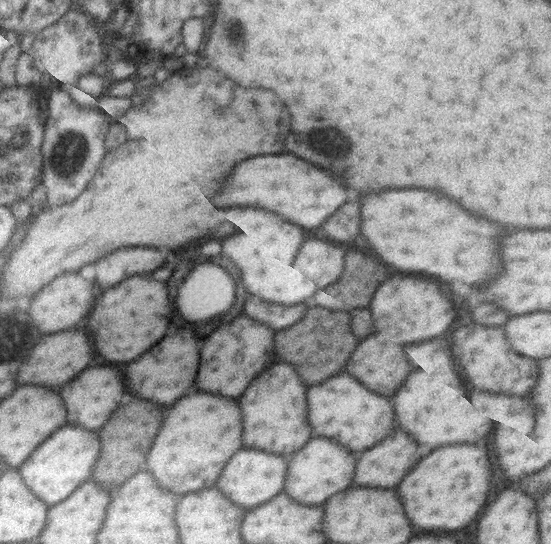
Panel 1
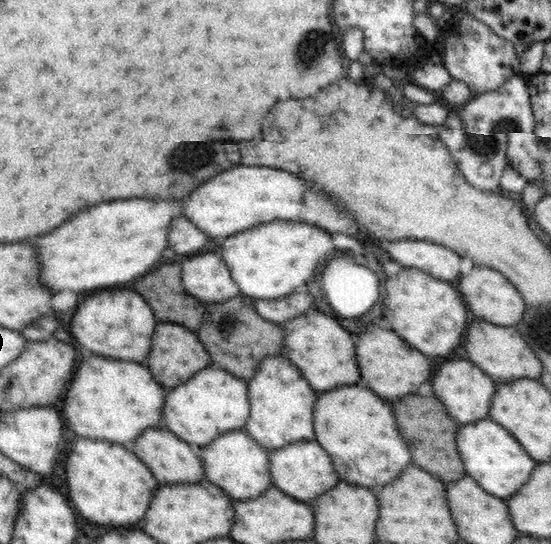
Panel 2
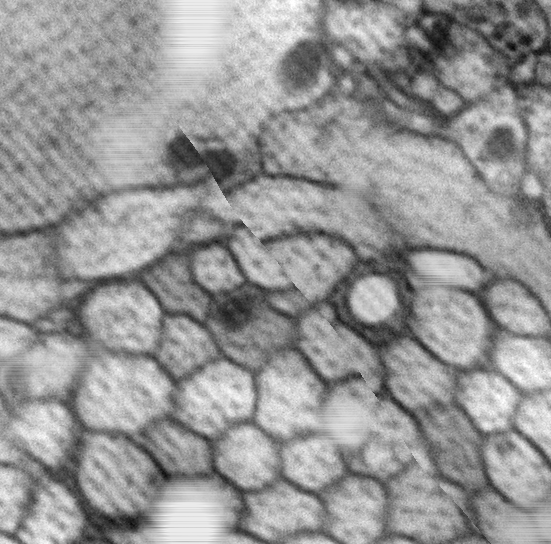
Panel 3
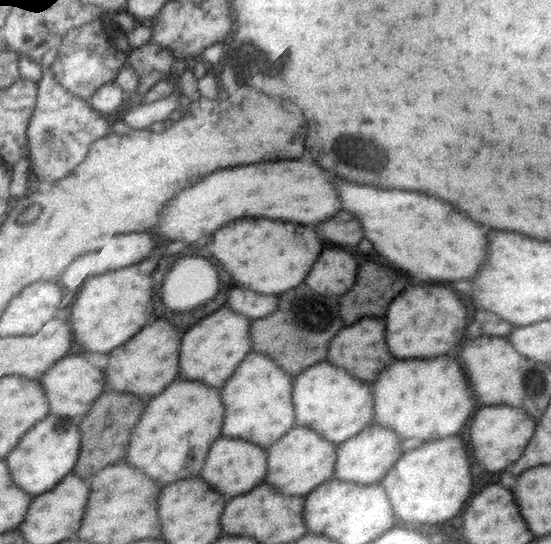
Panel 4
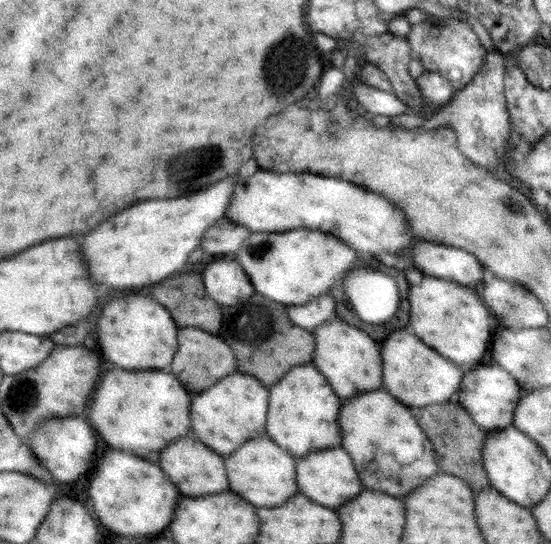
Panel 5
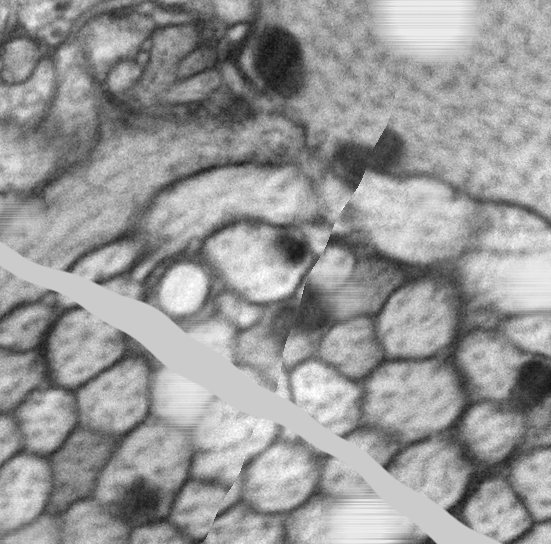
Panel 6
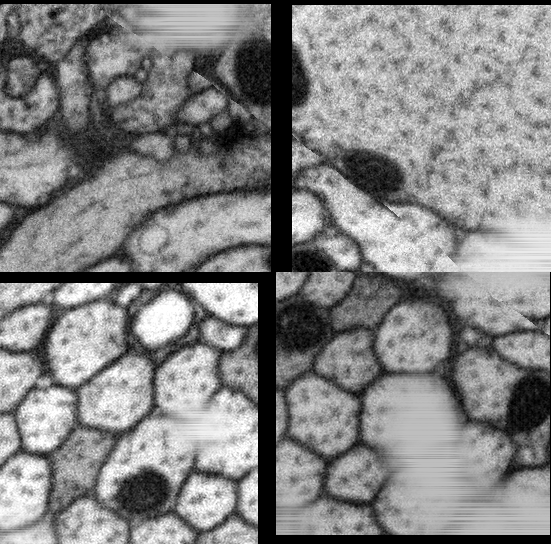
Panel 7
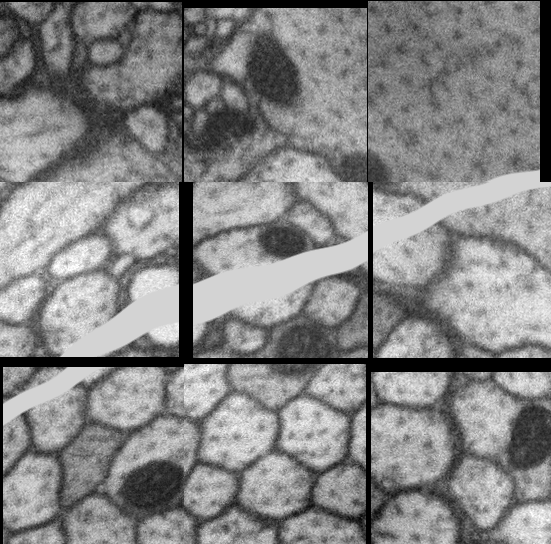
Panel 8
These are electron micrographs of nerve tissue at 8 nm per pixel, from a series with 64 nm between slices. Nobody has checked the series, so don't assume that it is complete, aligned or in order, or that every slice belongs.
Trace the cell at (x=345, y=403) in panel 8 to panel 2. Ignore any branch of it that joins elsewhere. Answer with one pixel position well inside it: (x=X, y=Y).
(x=176, y=354)

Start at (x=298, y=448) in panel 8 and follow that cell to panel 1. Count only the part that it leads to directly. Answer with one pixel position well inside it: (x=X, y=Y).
(x=340, y=408)

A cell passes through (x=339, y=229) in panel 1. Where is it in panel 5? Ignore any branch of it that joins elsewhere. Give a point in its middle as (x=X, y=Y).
(x=224, y=237)

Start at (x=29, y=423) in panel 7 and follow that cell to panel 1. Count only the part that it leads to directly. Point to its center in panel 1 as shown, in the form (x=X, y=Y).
(x=90, y=398)

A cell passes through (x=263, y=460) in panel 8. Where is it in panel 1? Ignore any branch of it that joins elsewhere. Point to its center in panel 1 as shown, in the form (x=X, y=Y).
(x=320, y=468)

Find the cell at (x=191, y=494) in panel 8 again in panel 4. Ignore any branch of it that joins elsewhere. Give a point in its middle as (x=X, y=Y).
(x=234, y=466)

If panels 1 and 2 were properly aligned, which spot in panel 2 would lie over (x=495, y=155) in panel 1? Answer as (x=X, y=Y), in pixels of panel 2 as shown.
(x=28, y=166)

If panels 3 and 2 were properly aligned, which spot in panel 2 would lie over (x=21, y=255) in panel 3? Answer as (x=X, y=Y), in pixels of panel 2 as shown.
(x=16, y=266)

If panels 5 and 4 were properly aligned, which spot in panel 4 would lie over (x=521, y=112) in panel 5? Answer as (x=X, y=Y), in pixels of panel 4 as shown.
(x=21, y=120)

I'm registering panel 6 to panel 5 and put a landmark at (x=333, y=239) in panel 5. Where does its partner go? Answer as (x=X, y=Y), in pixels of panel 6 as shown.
(x=228, y=225)

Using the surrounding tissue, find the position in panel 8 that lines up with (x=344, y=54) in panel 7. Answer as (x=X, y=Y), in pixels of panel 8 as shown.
(x=326, y=39)

